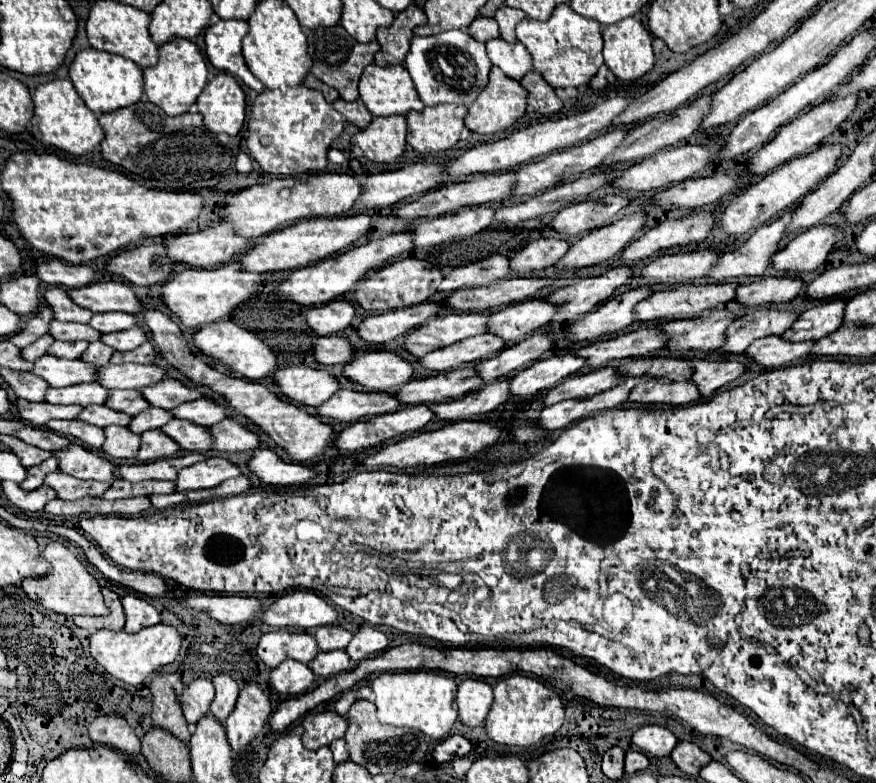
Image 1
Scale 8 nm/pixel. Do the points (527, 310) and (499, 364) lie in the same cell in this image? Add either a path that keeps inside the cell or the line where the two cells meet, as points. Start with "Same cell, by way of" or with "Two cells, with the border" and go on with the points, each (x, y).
Two cells, with the border (505, 346), (519, 343), (522, 339), (533, 334), (533, 332), (544, 329)

